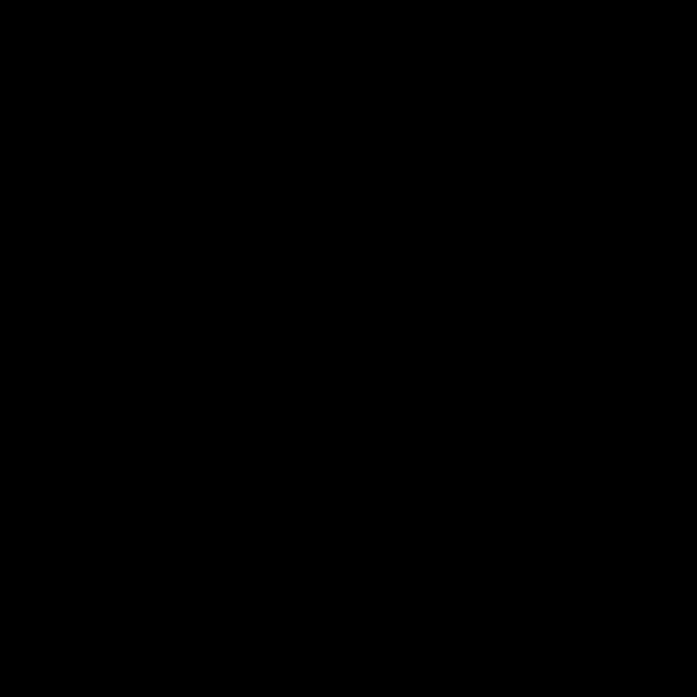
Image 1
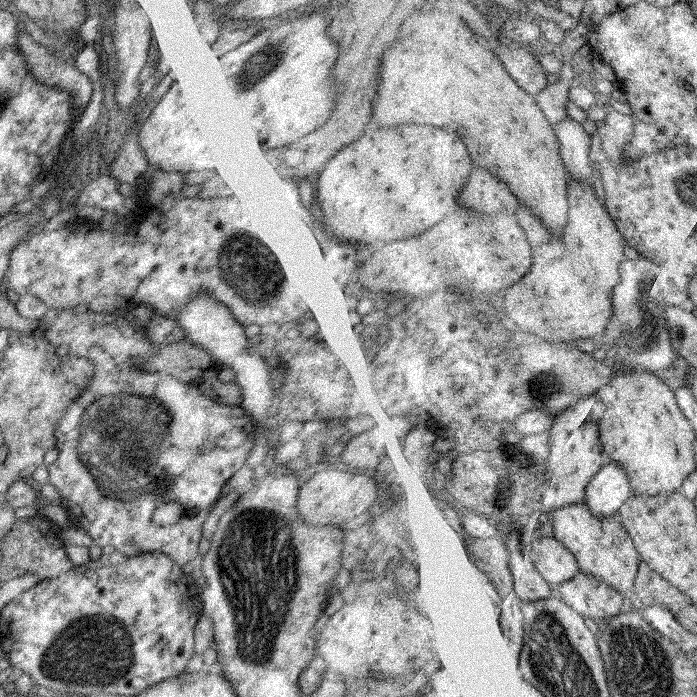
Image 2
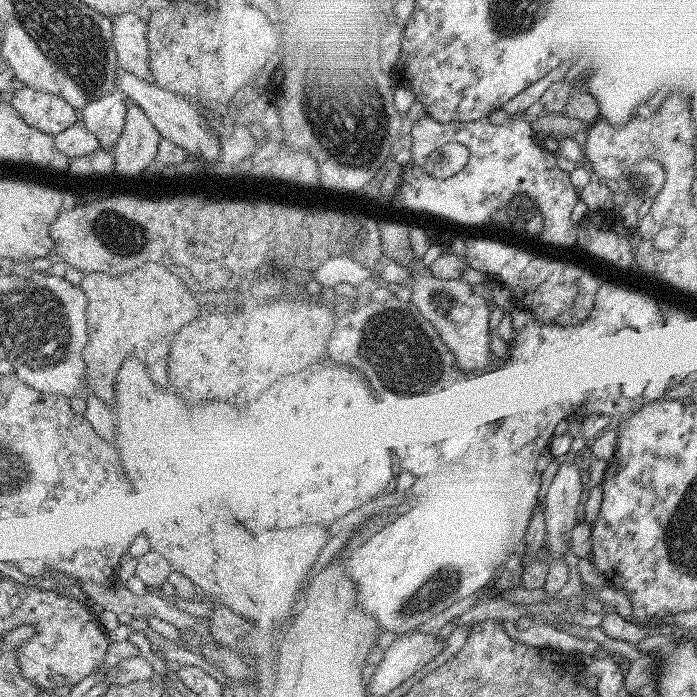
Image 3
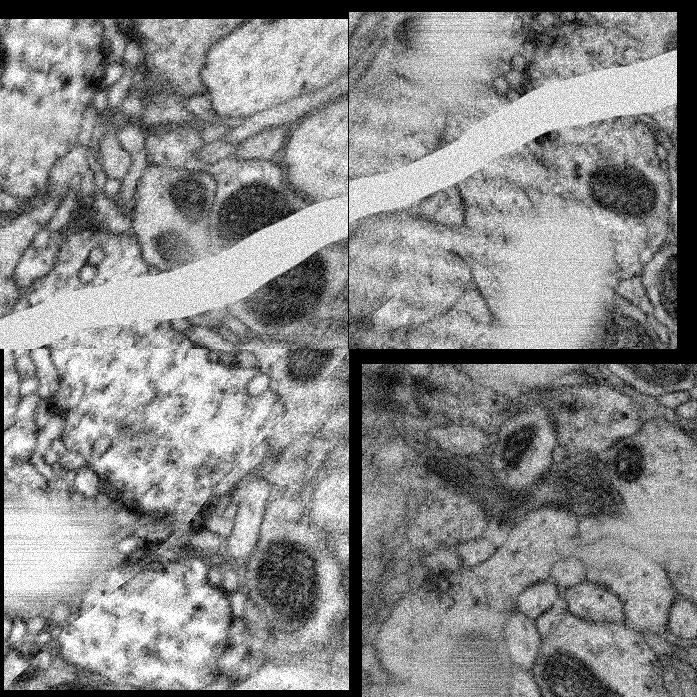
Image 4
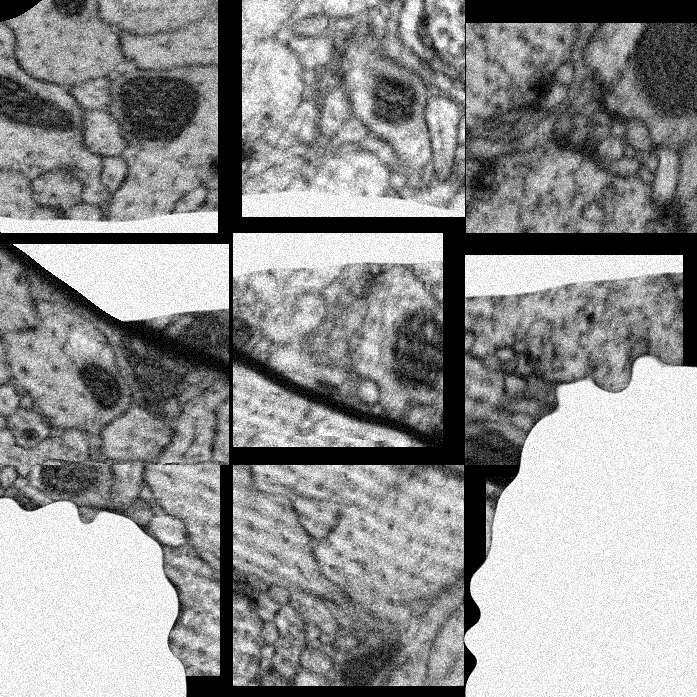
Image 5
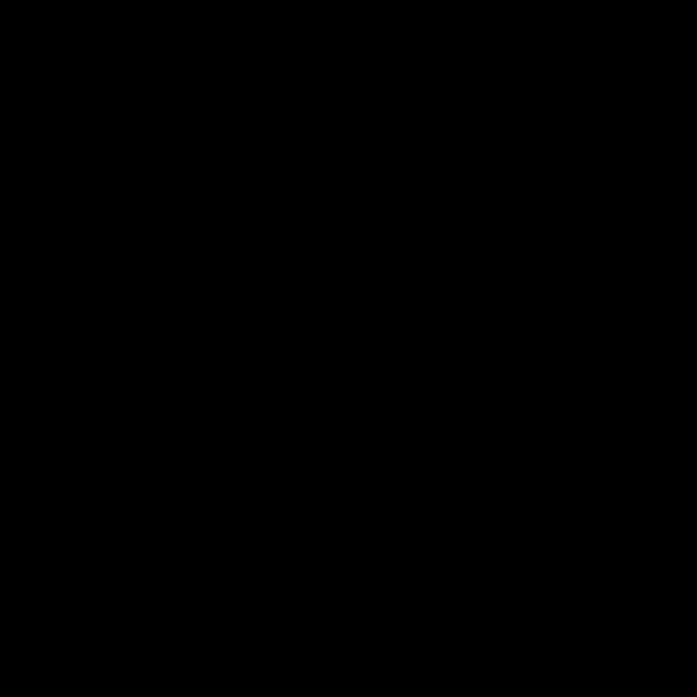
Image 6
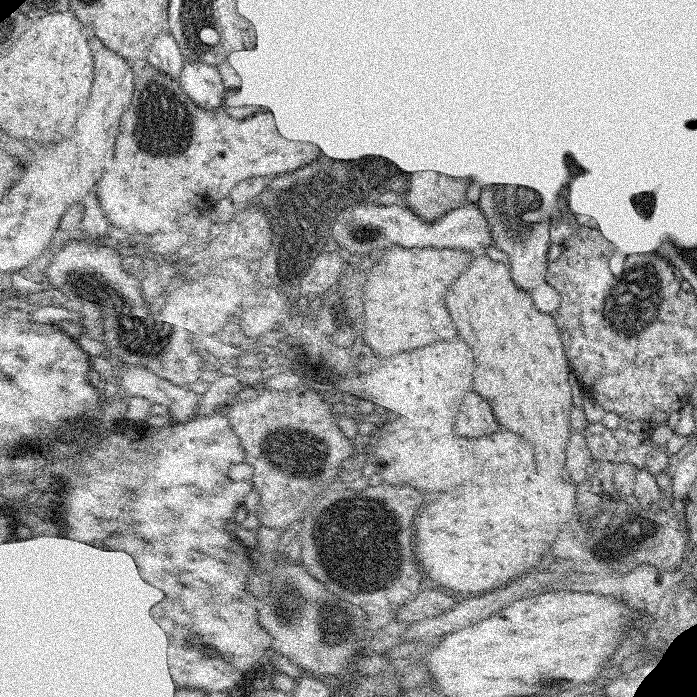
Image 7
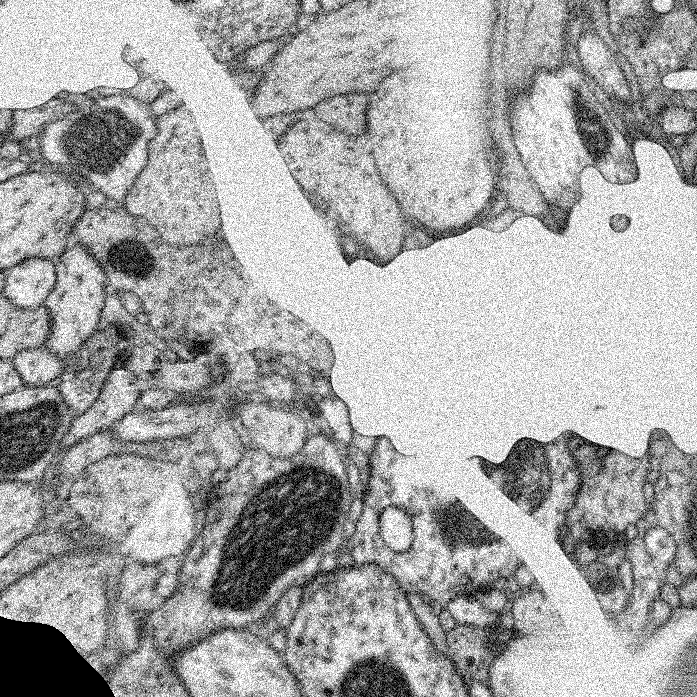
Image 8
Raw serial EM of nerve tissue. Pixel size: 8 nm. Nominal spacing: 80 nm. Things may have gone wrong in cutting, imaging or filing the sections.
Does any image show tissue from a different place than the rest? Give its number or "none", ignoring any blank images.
none

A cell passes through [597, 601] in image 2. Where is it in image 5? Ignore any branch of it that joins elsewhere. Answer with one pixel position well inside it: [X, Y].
[56, 188]

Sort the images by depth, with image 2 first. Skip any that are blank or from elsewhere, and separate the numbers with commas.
2, 8, 3, 4, 7, 5

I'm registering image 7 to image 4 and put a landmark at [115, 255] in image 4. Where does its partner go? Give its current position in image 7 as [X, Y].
[238, 641]

